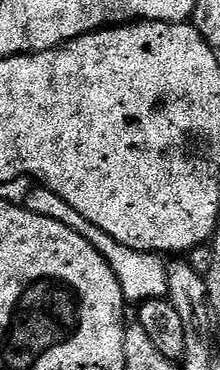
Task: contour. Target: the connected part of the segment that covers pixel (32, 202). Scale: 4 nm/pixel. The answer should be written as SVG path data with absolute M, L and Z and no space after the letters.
M33 186L31 193L24 198L22 205L30 213L38 213L38 217L50 217L54 221L66 225L66 229L74 229L74 233L78 233L78 237L86 237L86 241L90 241L90 245L94 245L94 249L98 249L98 253L102 253L102 257L110 265L110 269L114 269L114 277L118 277L118 285L122 285L122 293L129 304L139 305L151 299L162 299L167 296L166 263L165 260L160 260L163 258L159 254L130 249L118 241L114 241L114 237L110 237L110 233L102 233L102 229L98 229L98 225L90 225L90 221L86 221L86 217L82 217L82 213L70 209L70 205L66 205L66 201L62 201L62 197L58 197L58 193L54 193L49 187Z

